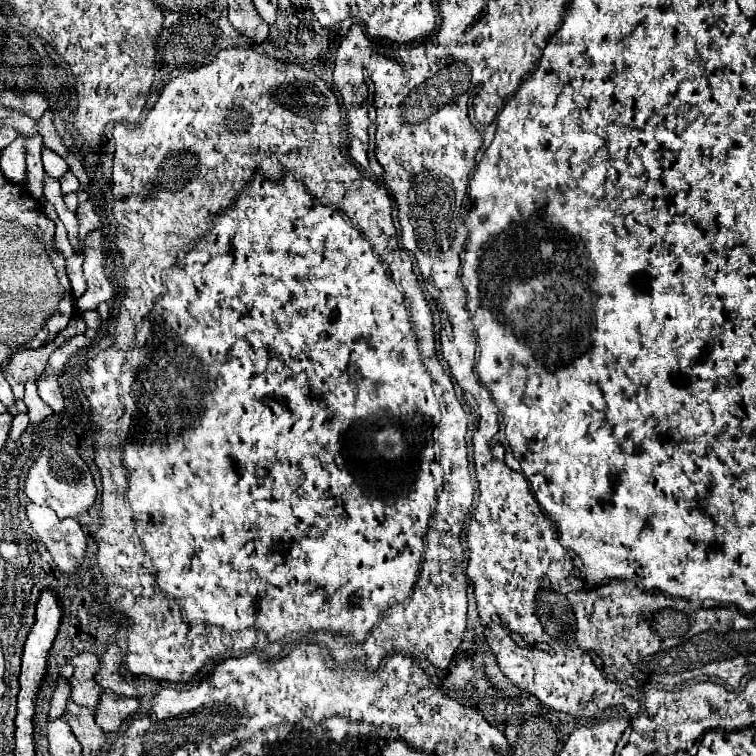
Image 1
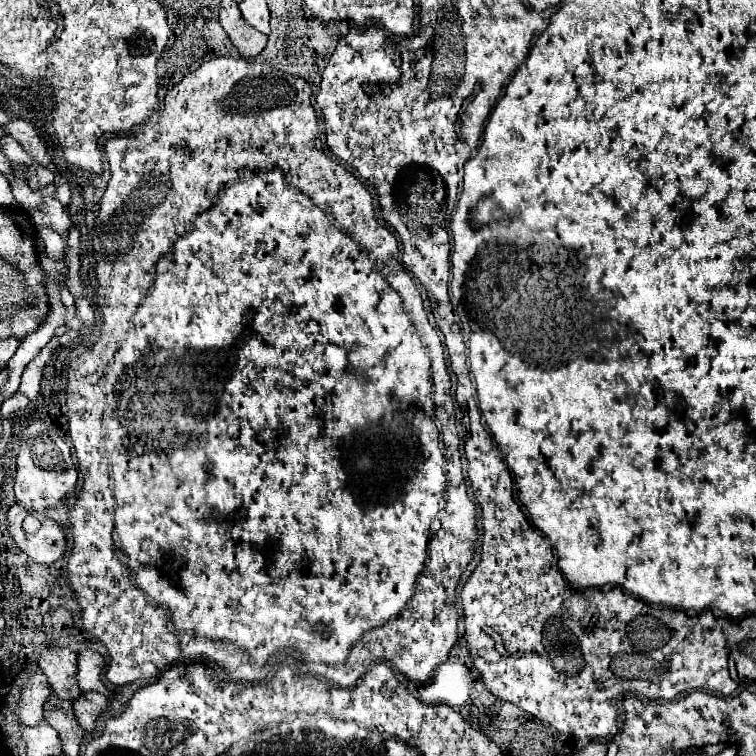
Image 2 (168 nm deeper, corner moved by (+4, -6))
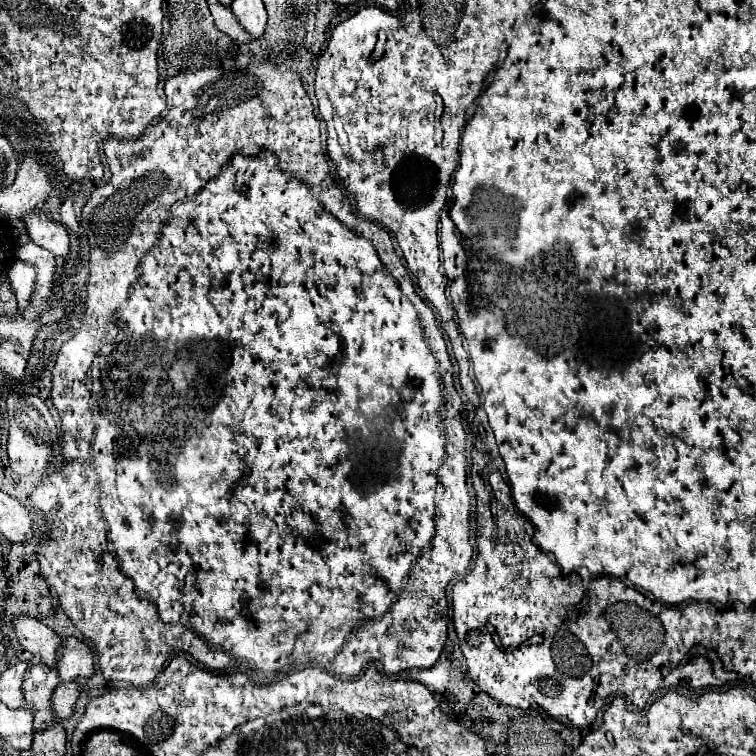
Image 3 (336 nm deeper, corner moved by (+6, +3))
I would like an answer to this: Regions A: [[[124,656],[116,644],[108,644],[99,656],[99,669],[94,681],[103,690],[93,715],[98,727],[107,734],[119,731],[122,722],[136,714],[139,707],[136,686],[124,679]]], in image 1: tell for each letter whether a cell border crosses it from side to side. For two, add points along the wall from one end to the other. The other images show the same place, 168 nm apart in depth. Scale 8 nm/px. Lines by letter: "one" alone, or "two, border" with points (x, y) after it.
A: two, border (103, 690), (111, 690), (116, 694), (135, 697)

